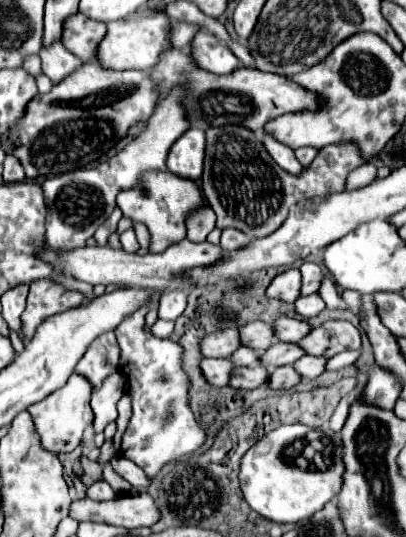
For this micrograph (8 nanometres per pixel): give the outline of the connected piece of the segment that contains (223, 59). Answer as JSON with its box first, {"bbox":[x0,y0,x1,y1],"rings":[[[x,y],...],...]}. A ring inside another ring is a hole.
{"bbox":[189,29,239,73],"rings":[[[203,29],[195,33],[189,55],[201,69],[211,73],[231,73],[239,67],[237,57],[229,51],[229,47],[221,43],[213,33]]]}

